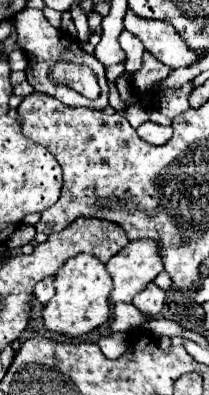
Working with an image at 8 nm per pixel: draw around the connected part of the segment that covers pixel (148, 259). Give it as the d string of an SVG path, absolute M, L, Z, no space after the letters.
M150 240L130 242L106 262L106 268L114 282L114 288L108 296L110 304L132 302L134 296L140 294L148 282L152 282L164 270L158 246Z

